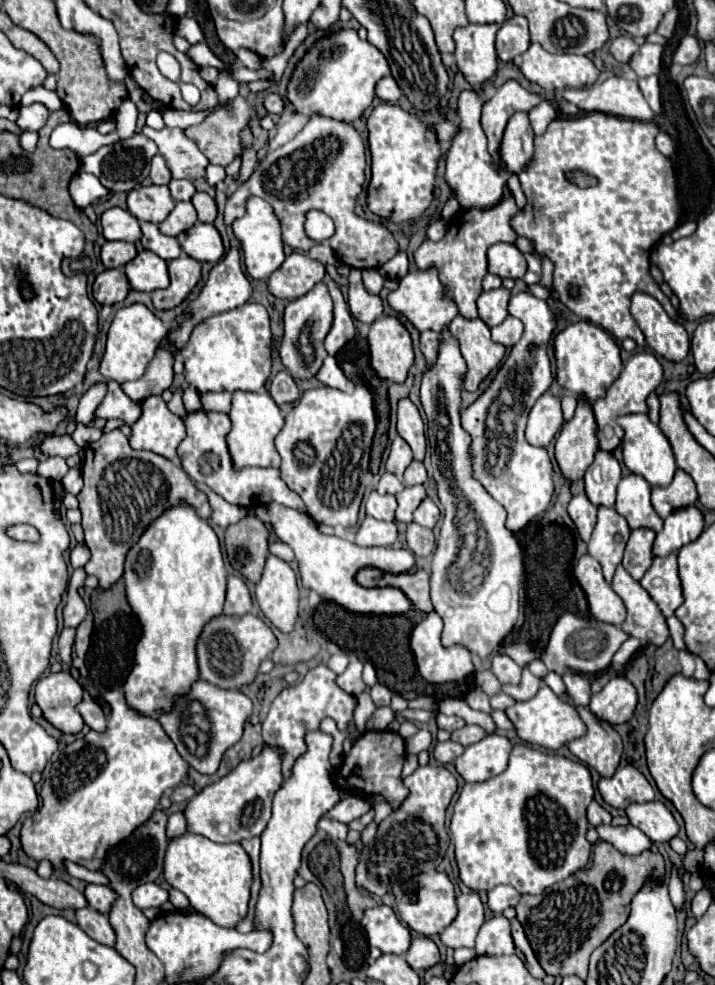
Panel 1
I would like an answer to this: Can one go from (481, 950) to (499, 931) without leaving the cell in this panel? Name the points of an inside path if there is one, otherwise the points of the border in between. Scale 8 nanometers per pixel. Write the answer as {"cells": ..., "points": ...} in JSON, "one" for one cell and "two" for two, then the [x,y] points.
{"cells":"one","points":[[484,933]]}

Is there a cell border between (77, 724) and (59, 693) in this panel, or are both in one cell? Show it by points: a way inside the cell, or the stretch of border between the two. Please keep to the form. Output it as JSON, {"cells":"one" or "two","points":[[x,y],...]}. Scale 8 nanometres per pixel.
{"cells":"one","points":[[61,712]]}

